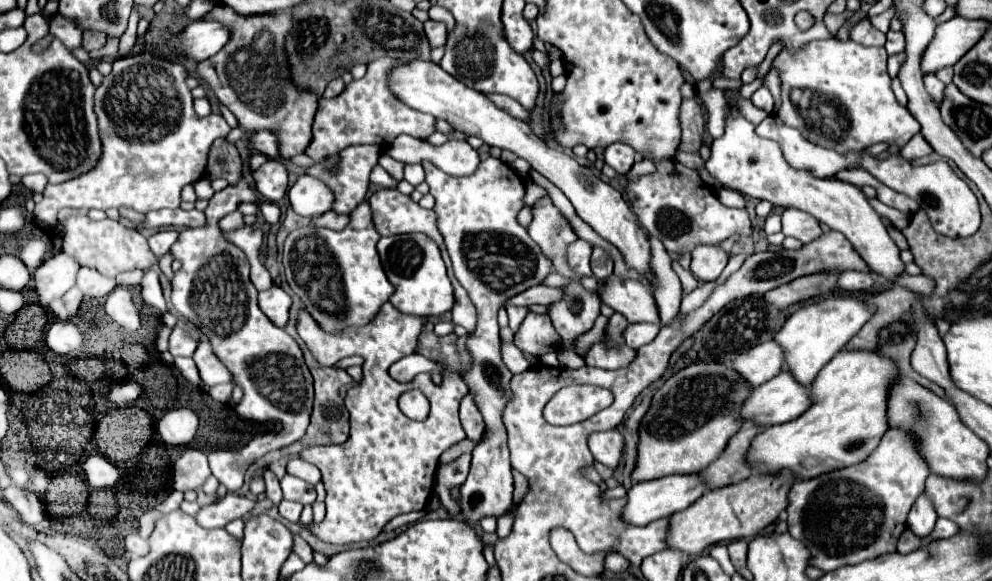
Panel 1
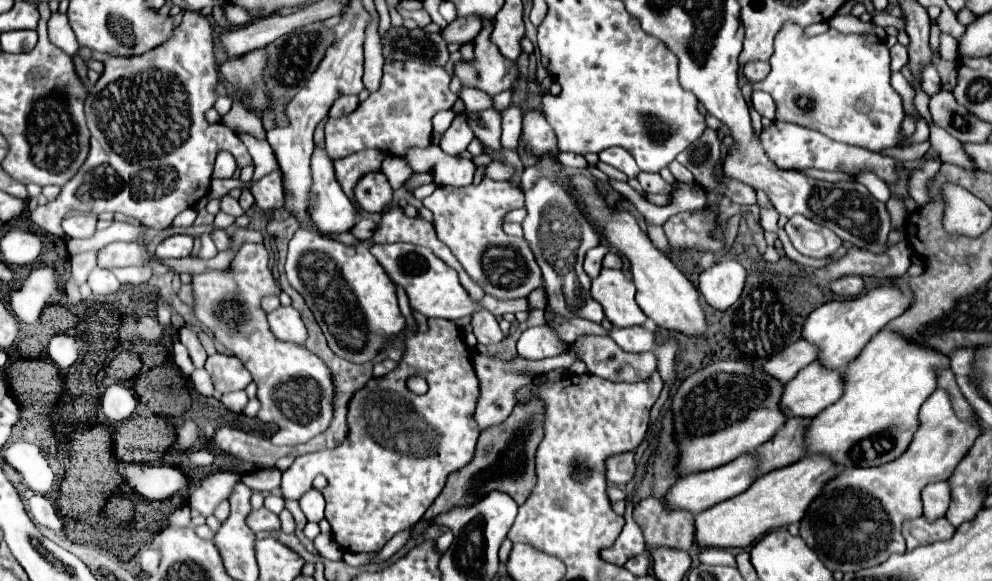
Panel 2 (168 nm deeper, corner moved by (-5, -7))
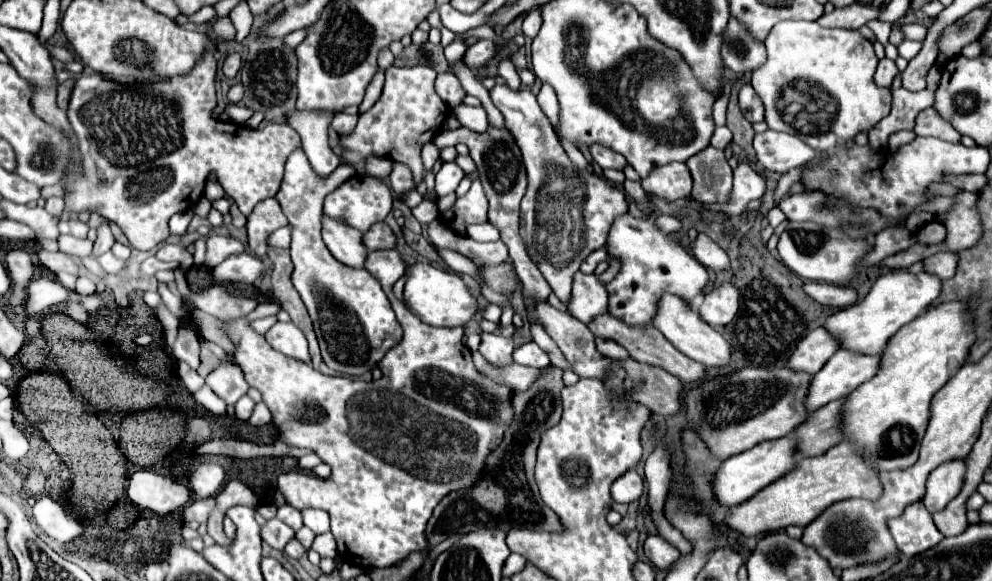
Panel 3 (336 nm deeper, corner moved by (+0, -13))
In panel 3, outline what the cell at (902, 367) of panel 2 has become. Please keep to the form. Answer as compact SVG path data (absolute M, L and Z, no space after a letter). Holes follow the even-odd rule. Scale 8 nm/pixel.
M947 302L941 306L929 308L925 314L903 326L883 348L879 354L879 370L877 374L857 386L845 400L841 414L841 432L847 442L853 442L859 450L859 456L877 472L881 470L903 470L909 468L919 456L919 444L927 430L929 422L929 402L933 394L947 384L949 378L957 374L957 370L965 364L967 350L975 340L973 326L965 312L965 302Z

